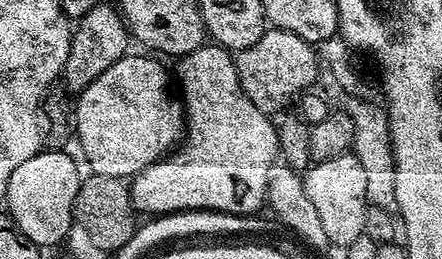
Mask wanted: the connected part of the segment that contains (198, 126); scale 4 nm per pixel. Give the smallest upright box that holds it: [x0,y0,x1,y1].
[130,43,279,215]

